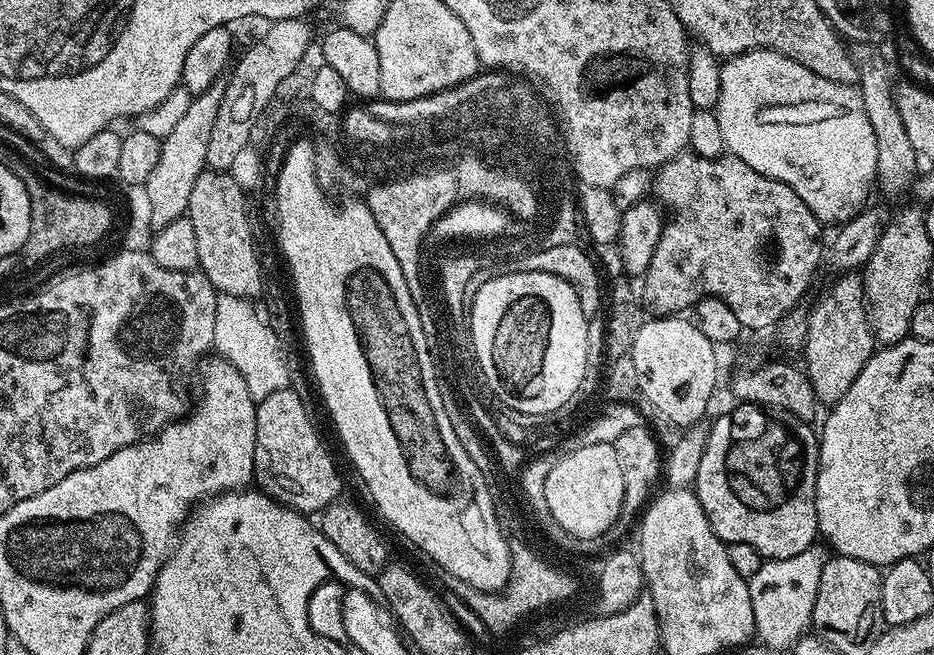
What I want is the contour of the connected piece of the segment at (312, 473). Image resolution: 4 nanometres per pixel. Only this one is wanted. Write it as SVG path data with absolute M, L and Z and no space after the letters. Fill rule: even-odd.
M289 386L274 390L256 405L254 480L273 500L295 512L319 514L341 499L340 476L330 453L324 449L304 400ZM260 483L260 484L259 484ZM313 512L313 513L312 513Z

